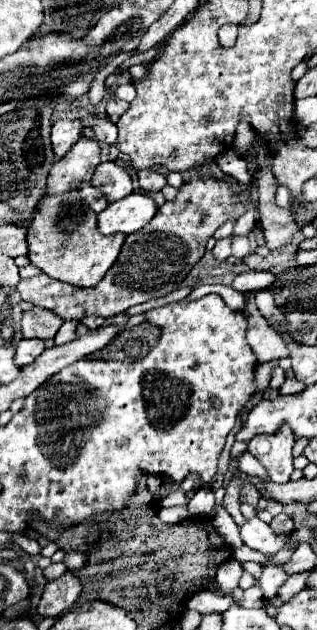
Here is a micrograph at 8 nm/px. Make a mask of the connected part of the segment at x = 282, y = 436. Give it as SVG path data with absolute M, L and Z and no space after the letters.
M283 426L279 432L271 436L269 434L253 436L247 446L249 452L259 460L259 464L265 466L269 478L273 482L283 484L289 482L289 476L293 472L293 454L291 454L293 442L295 442L293 432L287 426Z

